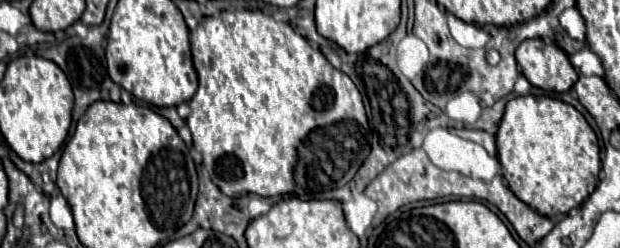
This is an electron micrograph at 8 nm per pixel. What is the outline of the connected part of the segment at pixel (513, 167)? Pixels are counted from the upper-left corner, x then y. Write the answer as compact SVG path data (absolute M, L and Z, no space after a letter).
M523 95L507 103L497 131L497 159L503 169L501 173L515 197L547 217L565 215L571 209L579 207L595 191L601 171L599 141L587 119L573 105L547 95Z

